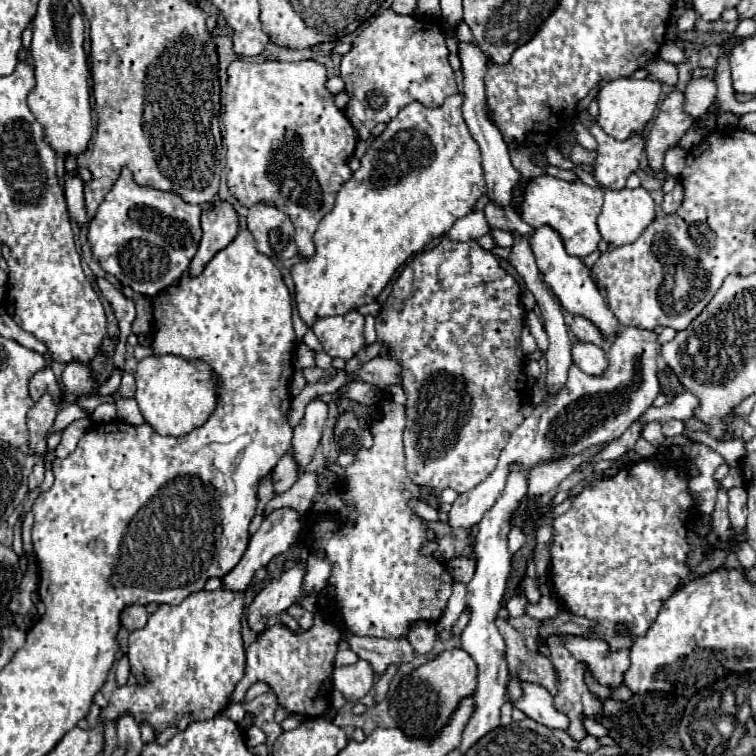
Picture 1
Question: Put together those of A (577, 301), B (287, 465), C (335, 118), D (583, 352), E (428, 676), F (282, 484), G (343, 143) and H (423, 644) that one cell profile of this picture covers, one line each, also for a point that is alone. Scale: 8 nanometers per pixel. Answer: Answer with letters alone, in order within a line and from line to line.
A
B F
C G
D
E
H

